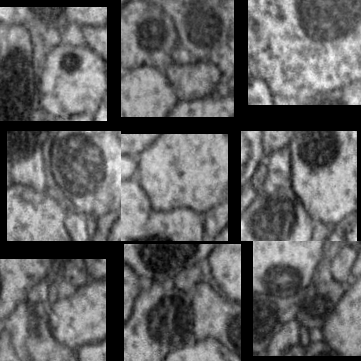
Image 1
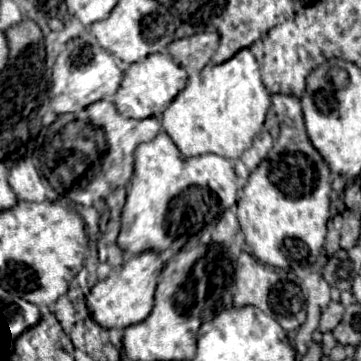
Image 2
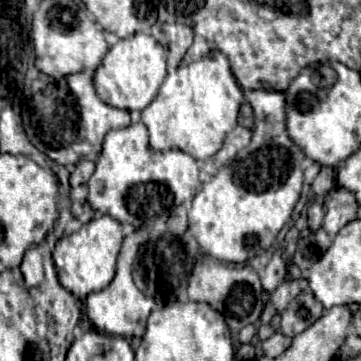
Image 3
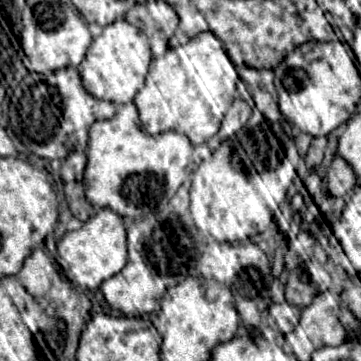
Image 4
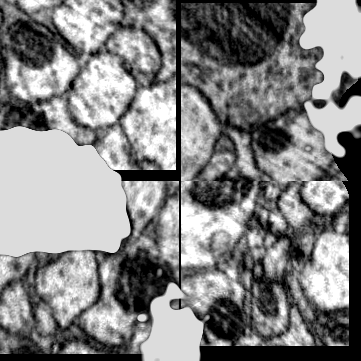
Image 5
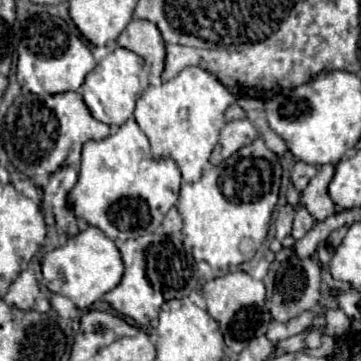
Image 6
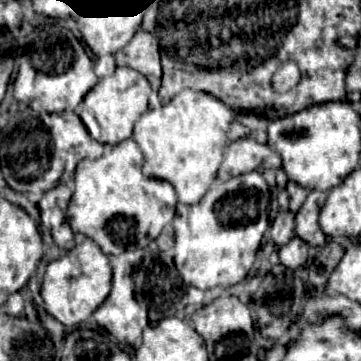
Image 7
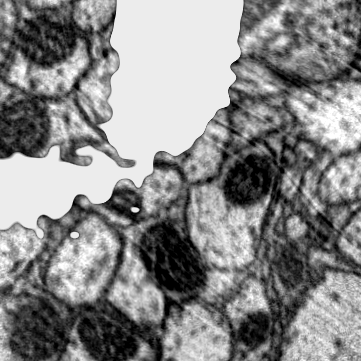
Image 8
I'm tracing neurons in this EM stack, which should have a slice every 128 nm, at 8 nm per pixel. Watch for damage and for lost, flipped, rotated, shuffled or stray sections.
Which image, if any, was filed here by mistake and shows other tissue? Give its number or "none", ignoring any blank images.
none

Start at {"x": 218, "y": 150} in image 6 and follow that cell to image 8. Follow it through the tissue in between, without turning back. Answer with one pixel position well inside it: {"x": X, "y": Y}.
{"x": 257, "y": 116}

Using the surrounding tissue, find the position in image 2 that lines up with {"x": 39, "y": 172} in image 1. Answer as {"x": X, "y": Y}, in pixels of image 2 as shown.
{"x": 37, "y": 181}

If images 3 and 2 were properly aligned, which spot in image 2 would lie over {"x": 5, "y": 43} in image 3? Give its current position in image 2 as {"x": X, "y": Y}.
{"x": 24, "y": 93}

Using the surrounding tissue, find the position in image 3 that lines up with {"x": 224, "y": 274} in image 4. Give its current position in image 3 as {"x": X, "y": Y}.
{"x": 216, "y": 298}

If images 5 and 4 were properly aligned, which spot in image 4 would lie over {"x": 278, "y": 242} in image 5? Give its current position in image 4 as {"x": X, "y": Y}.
{"x": 312, "y": 206}

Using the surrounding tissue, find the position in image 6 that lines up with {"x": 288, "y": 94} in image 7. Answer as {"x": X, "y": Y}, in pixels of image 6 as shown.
{"x": 290, "y": 65}

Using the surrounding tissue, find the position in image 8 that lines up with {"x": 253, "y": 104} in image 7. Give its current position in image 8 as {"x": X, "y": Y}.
{"x": 248, "y": 75}

